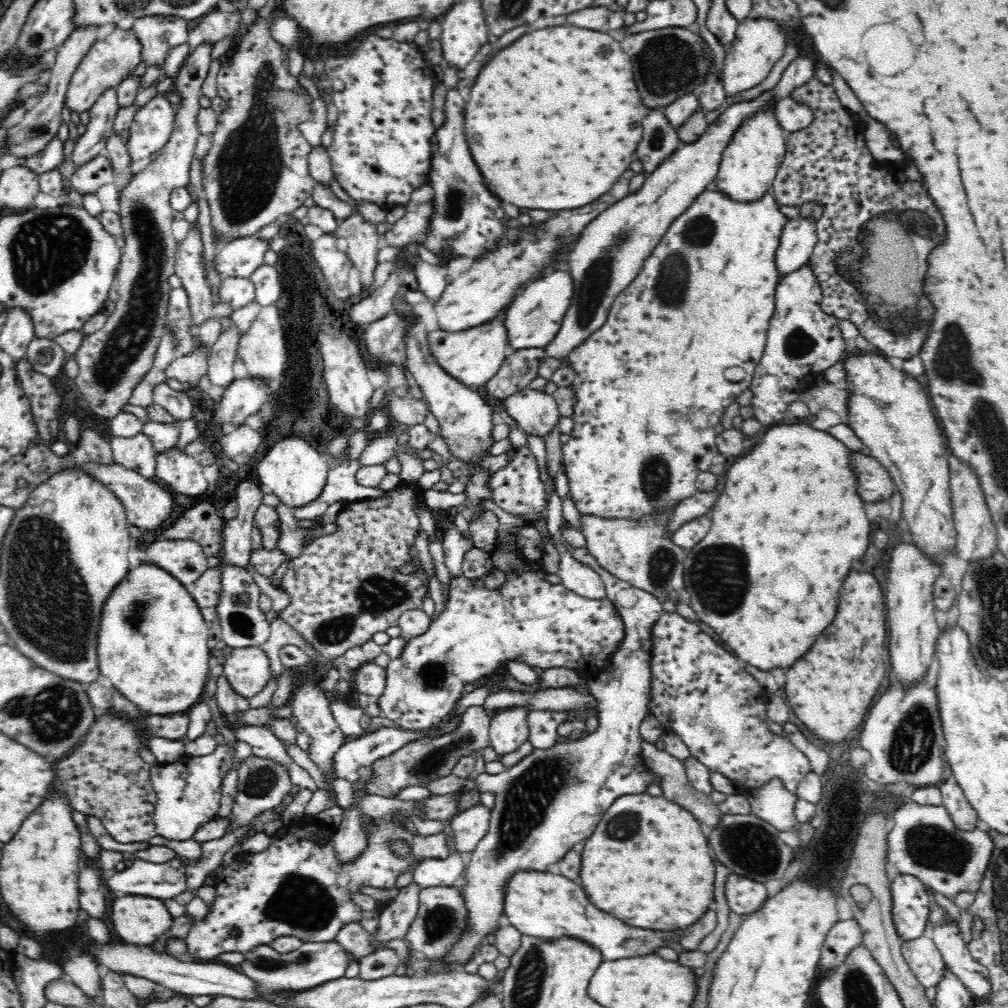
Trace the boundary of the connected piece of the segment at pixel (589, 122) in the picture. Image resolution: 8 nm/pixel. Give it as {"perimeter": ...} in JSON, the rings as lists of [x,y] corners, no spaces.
{"perimeter":[[[552,26],[552,28],[544,28],[544,30],[534,30],[528,36],[522,36],[512,46],[508,46],[492,56],[492,60],[480,70],[480,76],[469,94],[470,100],[466,102],[466,112],[464,112],[464,116],[466,116],[464,130],[468,136],[468,146],[472,150],[472,156],[478,164],[482,176],[488,180],[488,184],[494,186],[494,190],[498,192],[498,196],[502,200],[506,200],[514,206],[532,210],[555,212],[574,210],[574,208],[582,208],[582,206],[590,204],[596,198],[600,198],[602,194],[606,194],[618,182],[622,172],[628,170],[628,166],[632,162],[632,154],[636,152],[638,142],[642,140],[642,118],[648,114],[648,106],[642,102],[642,98],[636,90],[632,62],[626,56],[626,52],[622,50],[622,46],[604,32],[584,30],[584,28],[576,28],[576,26]]]}

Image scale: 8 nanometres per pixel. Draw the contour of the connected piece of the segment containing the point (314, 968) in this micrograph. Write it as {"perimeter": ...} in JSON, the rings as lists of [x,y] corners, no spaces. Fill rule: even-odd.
{"perimeter":[[[306,942],[300,948],[280,954],[271,945],[260,945],[243,953],[244,962],[237,968],[249,976],[260,988],[260,993],[273,991],[308,991],[328,980],[344,977],[348,965],[360,958],[352,956],[339,942]]]}

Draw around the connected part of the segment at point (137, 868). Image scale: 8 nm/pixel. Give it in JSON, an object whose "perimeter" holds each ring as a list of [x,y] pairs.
{"perimeter":[[[138,858],[133,859],[131,868],[115,872],[105,880],[111,896],[114,892],[126,895],[148,895],[156,899],[174,899],[188,890],[186,868],[180,859],[164,864],[153,864]]]}

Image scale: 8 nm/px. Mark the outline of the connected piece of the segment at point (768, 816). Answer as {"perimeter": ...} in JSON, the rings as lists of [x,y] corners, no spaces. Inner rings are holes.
{"perimeter":[[[779,779],[769,780],[761,789],[745,796],[751,804],[752,814],[772,824],[780,832],[796,832],[799,828],[801,822],[795,817],[798,794],[786,791]]]}

